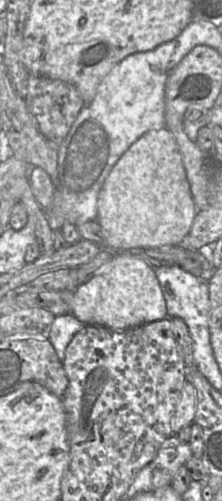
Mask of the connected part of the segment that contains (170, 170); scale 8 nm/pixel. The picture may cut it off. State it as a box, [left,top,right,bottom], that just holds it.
[97,127,198,251]

